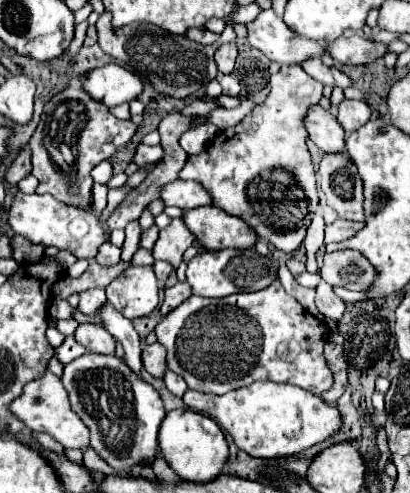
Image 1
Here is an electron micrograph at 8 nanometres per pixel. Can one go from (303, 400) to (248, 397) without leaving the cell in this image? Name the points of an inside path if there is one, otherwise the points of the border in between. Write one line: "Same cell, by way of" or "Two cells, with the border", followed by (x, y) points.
Same cell, by way of (275, 400)

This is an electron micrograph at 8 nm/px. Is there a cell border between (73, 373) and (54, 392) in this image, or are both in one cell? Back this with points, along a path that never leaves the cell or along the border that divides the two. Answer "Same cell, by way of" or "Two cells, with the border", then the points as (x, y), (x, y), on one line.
Two cells, with the border (60, 377), (62, 385), (67, 391), (72, 409), (80, 416), (80, 419), (83, 419), (86, 427), (90, 429), (90, 448)

